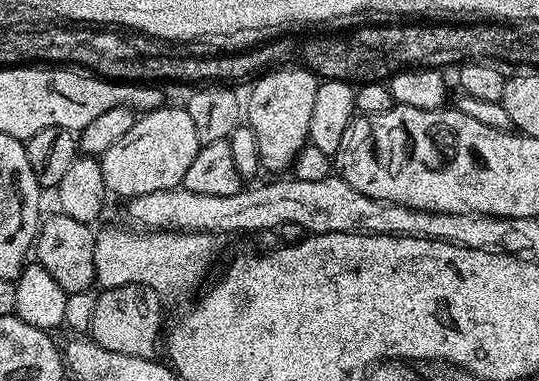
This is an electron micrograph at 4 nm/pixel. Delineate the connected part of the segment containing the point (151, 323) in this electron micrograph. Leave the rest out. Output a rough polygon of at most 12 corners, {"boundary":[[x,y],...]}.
{"boundary":[[139,283],[102,289],[90,339],[152,359],[164,299]]}

